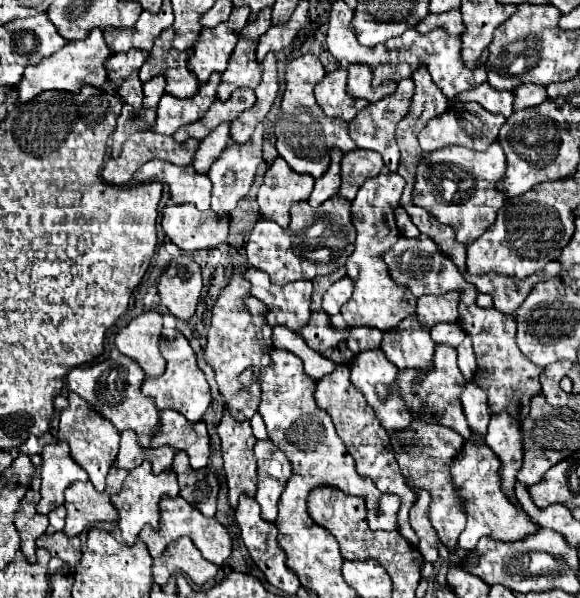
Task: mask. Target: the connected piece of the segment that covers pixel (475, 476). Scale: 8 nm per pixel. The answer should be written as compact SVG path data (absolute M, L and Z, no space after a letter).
M473 436L465 442L463 456L453 462L451 474L455 486L461 490L461 496L467 500L467 526L459 536L459 546L465 550L473 550L473 546L479 542L479 538L487 536L499 542L519 542L529 534L535 534L539 530L537 524L529 520L527 514L521 514L517 506L501 494L499 488L499 458L489 450L489 446L483 446L485 442L479 440L479 444L473 444Z

